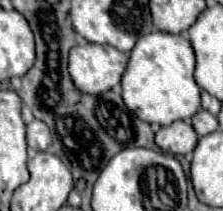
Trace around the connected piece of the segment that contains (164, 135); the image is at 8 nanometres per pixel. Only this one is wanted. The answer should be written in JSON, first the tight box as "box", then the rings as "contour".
{"box":[156,121,198,155],"contour":[[[174,121],[168,127],[160,127],[156,133],[156,145],[174,155],[186,155],[194,151],[198,143],[198,135],[192,129],[190,121]]]}

